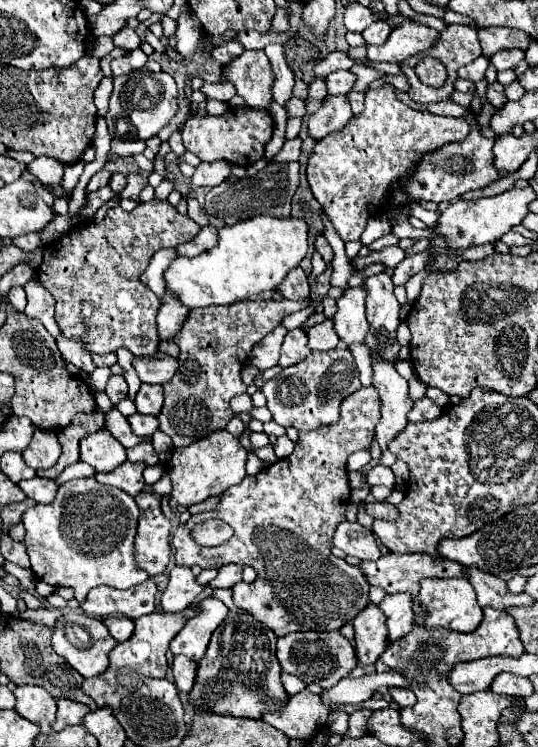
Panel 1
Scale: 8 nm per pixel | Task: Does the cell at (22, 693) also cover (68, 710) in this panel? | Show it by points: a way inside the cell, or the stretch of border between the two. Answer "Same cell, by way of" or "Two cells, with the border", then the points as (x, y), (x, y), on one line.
Two cells, with the border (52, 731), (52, 725), (55, 723), (56, 720), (56, 699)

